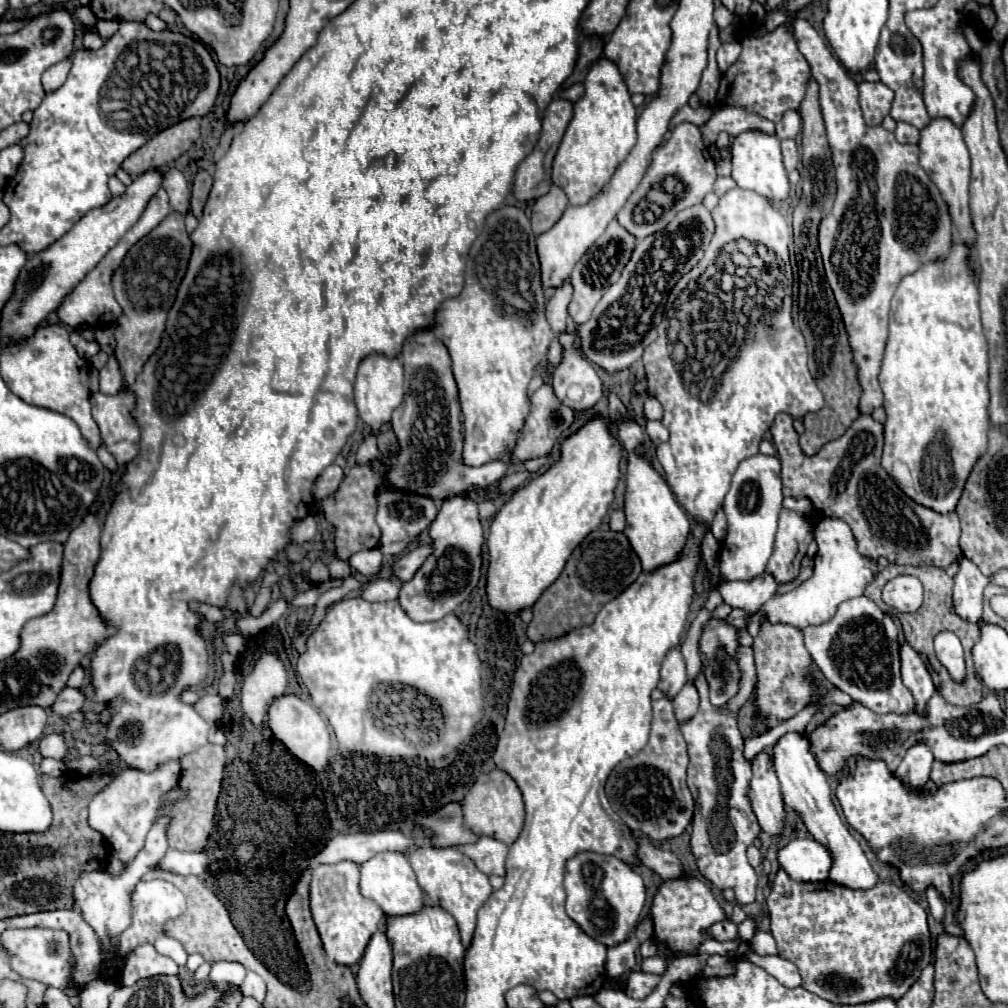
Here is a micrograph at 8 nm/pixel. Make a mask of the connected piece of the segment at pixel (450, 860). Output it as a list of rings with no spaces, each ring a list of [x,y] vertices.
[[[420,846],[410,854],[410,864],[416,872],[420,886],[428,894],[428,898],[456,918],[460,936],[462,936],[462,944],[468,946],[472,940],[472,934],[474,934],[474,926],[476,926],[476,912],[492,894],[488,876],[482,874],[474,866],[474,862],[468,856],[464,856],[462,852],[458,852],[456,848]]]

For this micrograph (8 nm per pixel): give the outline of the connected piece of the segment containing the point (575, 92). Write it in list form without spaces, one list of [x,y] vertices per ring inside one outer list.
[[[582,83],[574,84],[567,89],[560,88],[559,90],[559,95],[572,103],[577,102],[582,97],[583,94],[584,86]]]

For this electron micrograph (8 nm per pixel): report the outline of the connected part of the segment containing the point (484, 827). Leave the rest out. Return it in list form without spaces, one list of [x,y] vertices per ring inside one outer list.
[[[496,768],[488,774],[482,774],[474,782],[470,792],[462,800],[462,814],[464,814],[464,826],[468,830],[472,830],[478,836],[496,838],[496,840],[504,842],[506,846],[510,846],[518,838],[518,834],[522,830],[522,824],[524,824],[522,794],[520,794],[516,782],[510,776]]]

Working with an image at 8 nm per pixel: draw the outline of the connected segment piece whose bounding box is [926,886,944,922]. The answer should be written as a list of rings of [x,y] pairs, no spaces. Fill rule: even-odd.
[[[930,886],[930,888],[926,890],[926,898],[928,898],[928,904],[930,904],[932,916],[934,916],[938,922],[942,922],[942,918],[944,918],[944,906],[942,906],[942,902],[940,902],[940,898],[938,898],[936,888]]]

